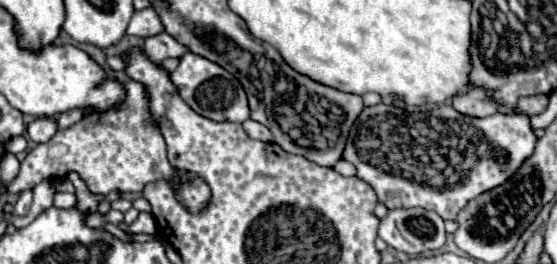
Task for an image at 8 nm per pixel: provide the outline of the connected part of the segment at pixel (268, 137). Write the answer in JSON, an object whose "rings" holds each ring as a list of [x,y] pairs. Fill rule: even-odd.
{"rings":[[[247,119],[247,121],[243,123],[243,129],[247,131],[247,135],[249,135],[251,139],[259,139],[259,141],[265,141],[265,143],[273,143],[273,135],[271,135],[271,131],[269,131],[265,125],[257,123],[257,121]]]}

